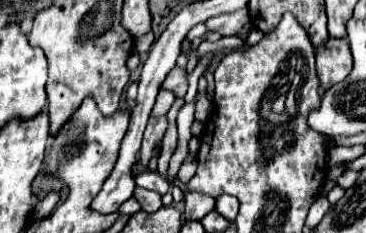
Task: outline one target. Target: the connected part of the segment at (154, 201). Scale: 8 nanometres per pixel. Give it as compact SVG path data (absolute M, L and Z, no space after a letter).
M135 187L133 197L139 201L141 209L147 211L147 213L155 213L161 207L161 195L157 191L147 191L147 189Z

